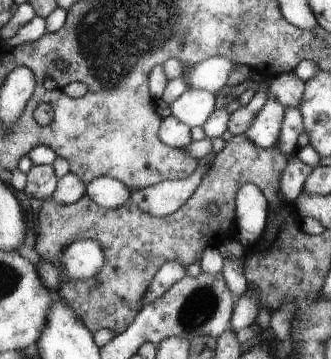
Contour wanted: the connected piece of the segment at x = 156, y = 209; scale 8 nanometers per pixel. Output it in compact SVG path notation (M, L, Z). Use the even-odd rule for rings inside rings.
M213 152L196 160L196 166L183 179L165 179L141 189L129 189L129 198L141 212L153 217L164 217L175 212L200 185L200 180L211 166Z

